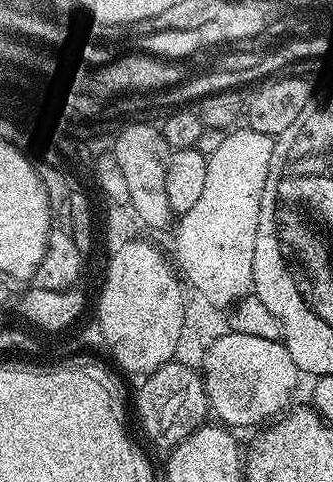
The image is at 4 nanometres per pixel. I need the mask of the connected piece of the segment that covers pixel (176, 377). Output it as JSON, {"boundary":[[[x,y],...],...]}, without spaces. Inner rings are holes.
{"boundary":[[[174,361],[164,363],[159,369],[155,369],[151,374],[144,376],[141,388],[137,391],[137,415],[141,418],[141,427],[145,430],[145,435],[157,447],[172,449],[177,444],[184,441],[188,435],[195,433],[200,427],[206,426],[210,418],[211,410],[208,393],[205,391],[205,383],[202,376],[196,370],[188,368],[187,365]]]}

